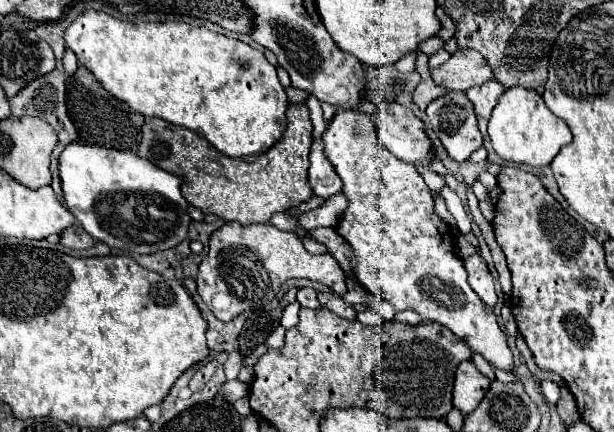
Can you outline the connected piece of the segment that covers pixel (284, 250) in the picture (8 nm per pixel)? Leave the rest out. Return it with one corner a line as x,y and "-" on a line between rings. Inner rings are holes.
226,222
210,236
210,252
200,262
196,284
200,298
212,314
222,322
230,322
246,310
262,310
290,278
308,278
340,296
346,294
344,272
332,254
312,256
294,232
282,232
272,224
244,228
242,224

